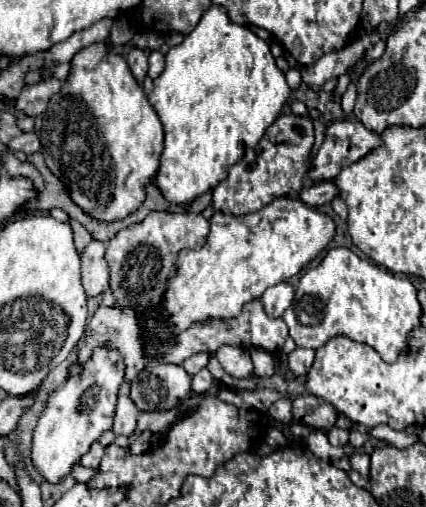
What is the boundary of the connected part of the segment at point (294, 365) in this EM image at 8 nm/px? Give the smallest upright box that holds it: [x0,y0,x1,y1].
[288,348,314,376]

